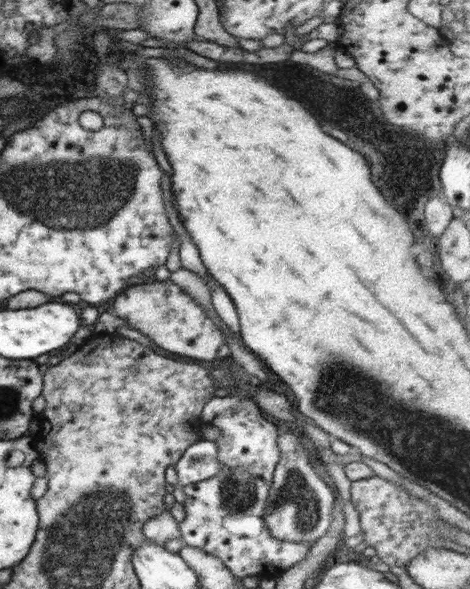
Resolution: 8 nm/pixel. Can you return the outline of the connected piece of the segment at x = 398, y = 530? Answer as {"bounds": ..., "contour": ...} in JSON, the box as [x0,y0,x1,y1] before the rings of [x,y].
{"bounds":[350,474,442,567],"contour":[[[374,474],[367,479],[352,481],[350,492],[351,502],[359,511],[361,538],[364,538],[367,547],[374,548],[375,554],[385,564],[405,567],[417,554],[429,549],[431,539],[442,541],[437,536],[442,530],[431,530],[427,526],[437,518],[433,506],[408,493],[405,487]]]}

